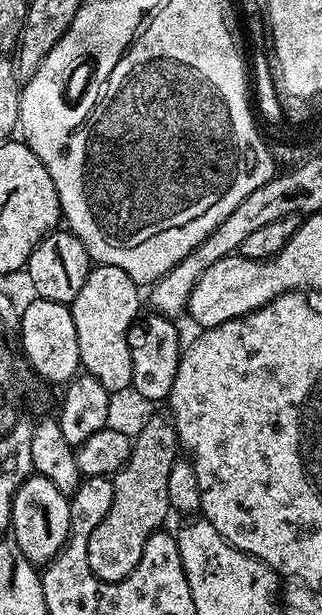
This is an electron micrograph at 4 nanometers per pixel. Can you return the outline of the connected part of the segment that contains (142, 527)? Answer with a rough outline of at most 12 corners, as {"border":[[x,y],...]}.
{"border":[[153,413],[111,476],[86,561],[117,583],[170,515],[176,426]]}

